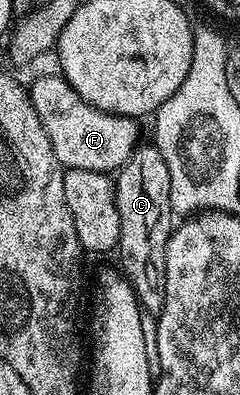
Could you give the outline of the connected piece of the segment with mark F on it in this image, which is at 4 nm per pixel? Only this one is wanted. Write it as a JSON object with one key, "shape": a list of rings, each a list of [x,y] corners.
{"shape":[[[59,73],[44,74],[30,82],[30,93],[34,112],[50,136],[50,148],[58,156],[58,164],[65,170],[86,168],[86,172],[102,172],[111,175],[119,170],[134,153],[140,138],[141,123],[134,118],[123,118],[121,114],[108,114],[94,108]]]}

